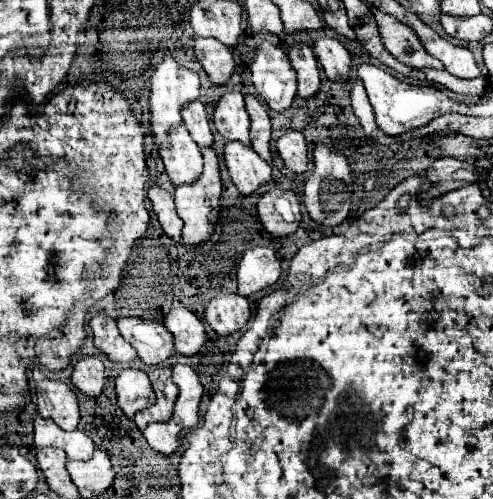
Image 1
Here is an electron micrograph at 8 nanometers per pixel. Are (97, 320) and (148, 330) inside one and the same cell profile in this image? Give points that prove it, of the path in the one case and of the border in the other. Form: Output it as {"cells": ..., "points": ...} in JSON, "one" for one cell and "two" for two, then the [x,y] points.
{"cells":"two","points":[[117,320],[117,325],[119,331],[121,332],[121,335],[135,348],[138,358]]}

